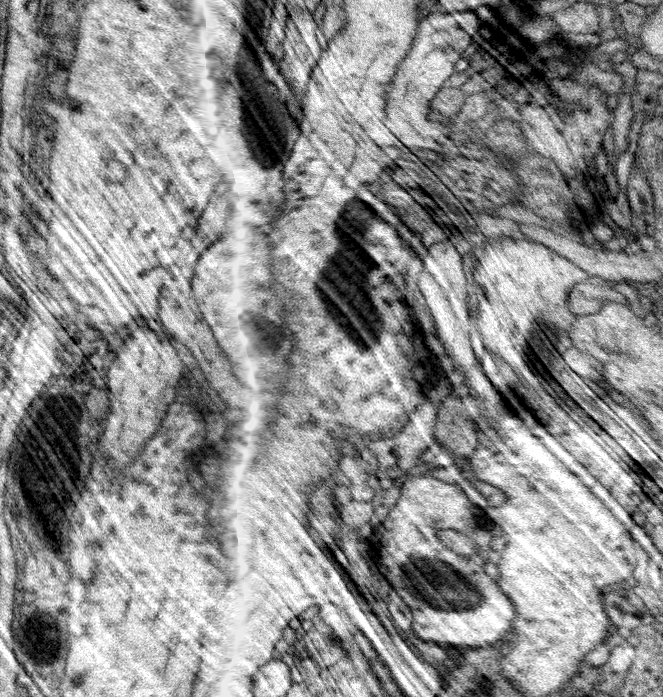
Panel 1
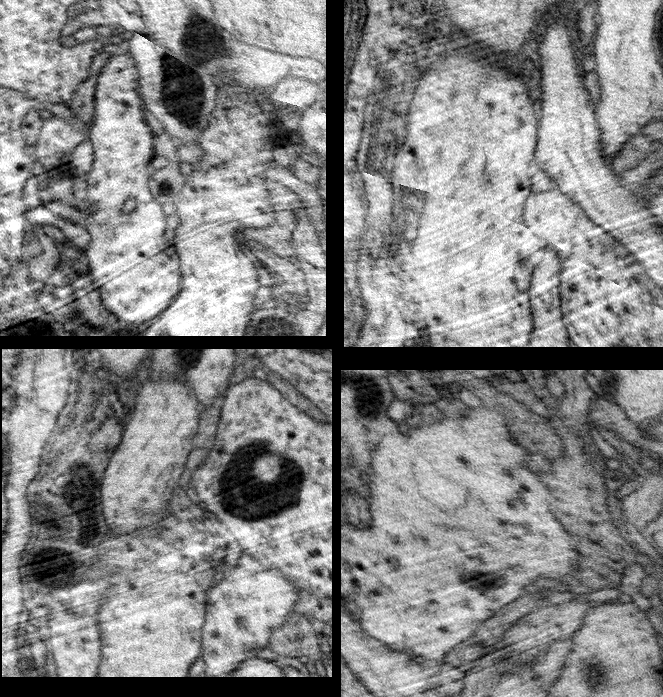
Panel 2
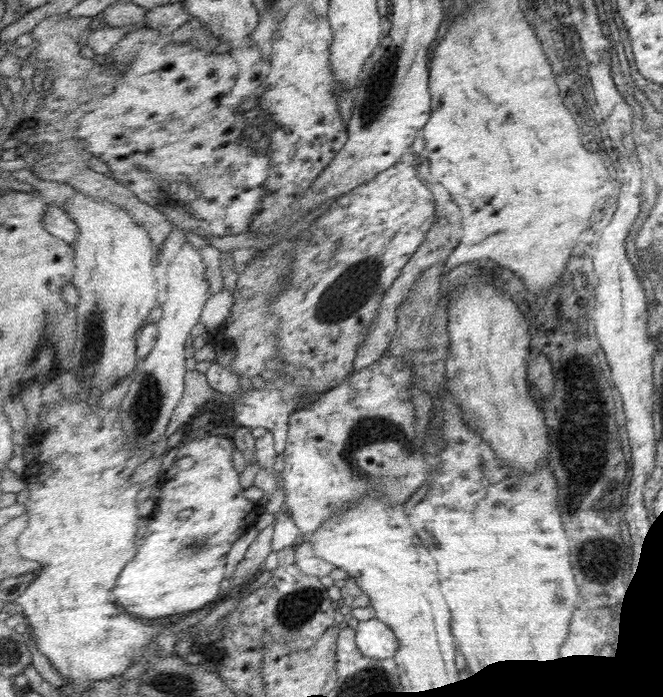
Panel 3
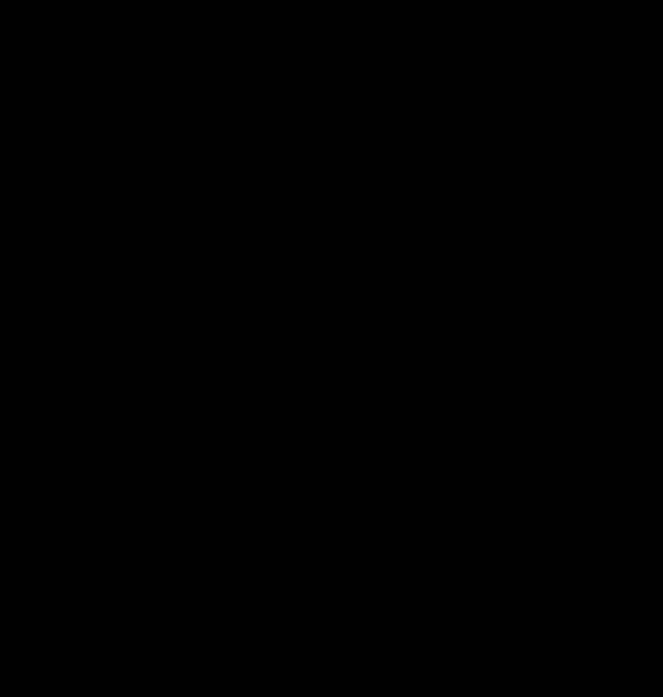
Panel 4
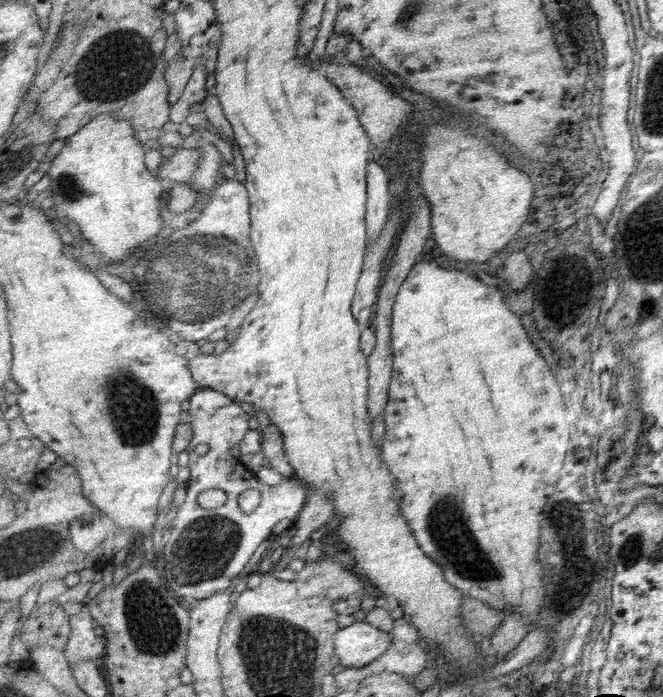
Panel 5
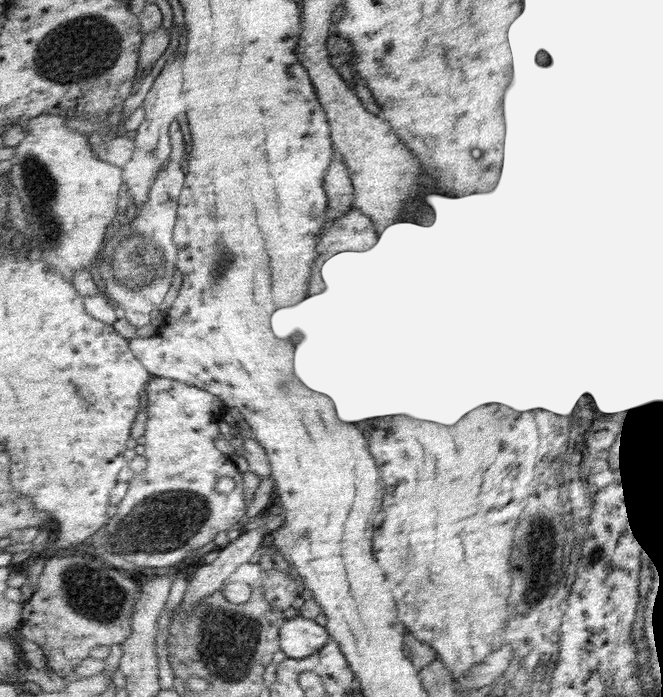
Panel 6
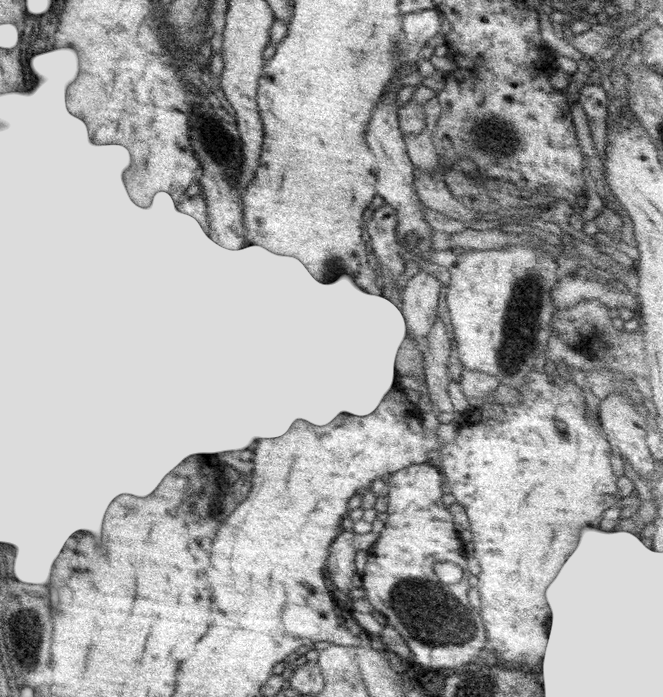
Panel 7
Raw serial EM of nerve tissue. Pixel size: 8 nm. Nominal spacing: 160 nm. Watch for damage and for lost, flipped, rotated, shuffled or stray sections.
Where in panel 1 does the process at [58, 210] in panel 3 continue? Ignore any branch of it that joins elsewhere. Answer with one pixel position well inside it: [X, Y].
[586, 298]

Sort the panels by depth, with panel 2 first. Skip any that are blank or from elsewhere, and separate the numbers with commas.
2, 3, 1, 7, 6, 5

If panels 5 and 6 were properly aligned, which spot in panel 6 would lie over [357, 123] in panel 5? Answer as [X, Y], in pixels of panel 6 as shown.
[330, 140]

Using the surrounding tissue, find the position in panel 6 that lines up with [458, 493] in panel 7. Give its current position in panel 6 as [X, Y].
[132, 405]

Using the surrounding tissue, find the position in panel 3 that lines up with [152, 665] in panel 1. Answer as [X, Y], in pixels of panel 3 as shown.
[487, 591]

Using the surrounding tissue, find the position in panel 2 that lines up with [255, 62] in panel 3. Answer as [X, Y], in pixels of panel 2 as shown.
[374, 452]

